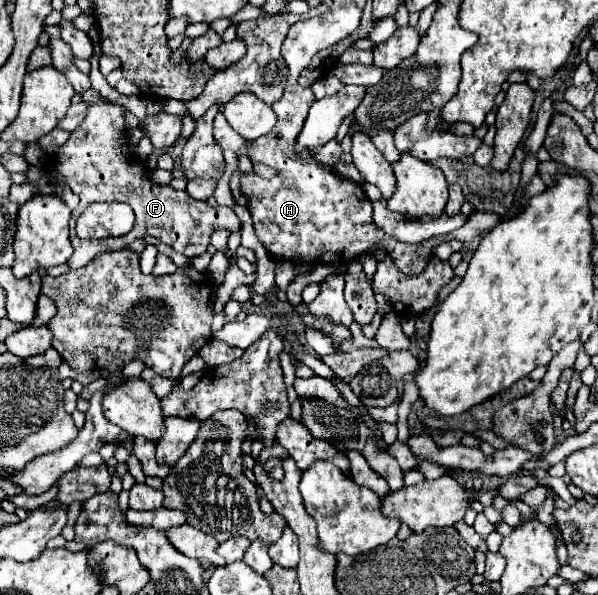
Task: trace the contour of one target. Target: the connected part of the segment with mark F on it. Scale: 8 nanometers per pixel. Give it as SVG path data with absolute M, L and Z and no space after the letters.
M95 88L85 90L85 94L81 94L81 102L87 104L85 118L53 158L57 162L57 170L63 174L71 190L81 198L71 216L71 244L75 252L67 262L69 268L83 268L97 254L109 250L107 240L87 242L75 234L79 214L93 202L125 202L135 212L135 228L121 238L113 238L113 250L121 250L135 238L145 238L151 234L161 238L161 242L171 246L175 252L195 258L207 250L215 228L227 228L229 232L239 232L243 228L241 220L229 206L211 206L207 202L193 200L187 192L173 190L171 186L157 186L149 178L147 166L139 164L139 158L133 158L131 150L127 148L127 108L123 104L103 98Z

